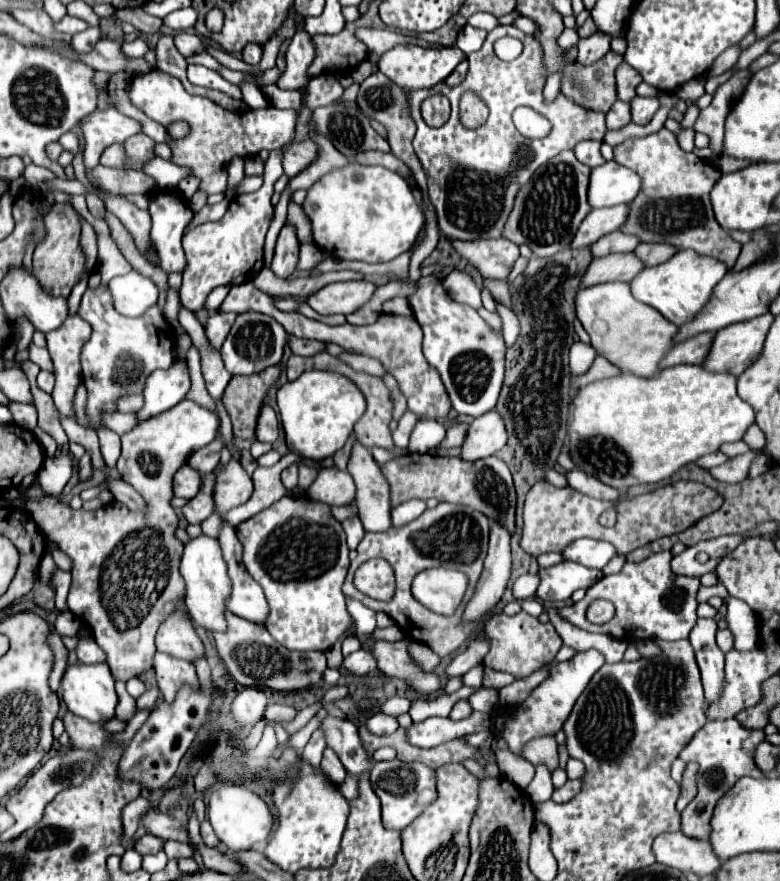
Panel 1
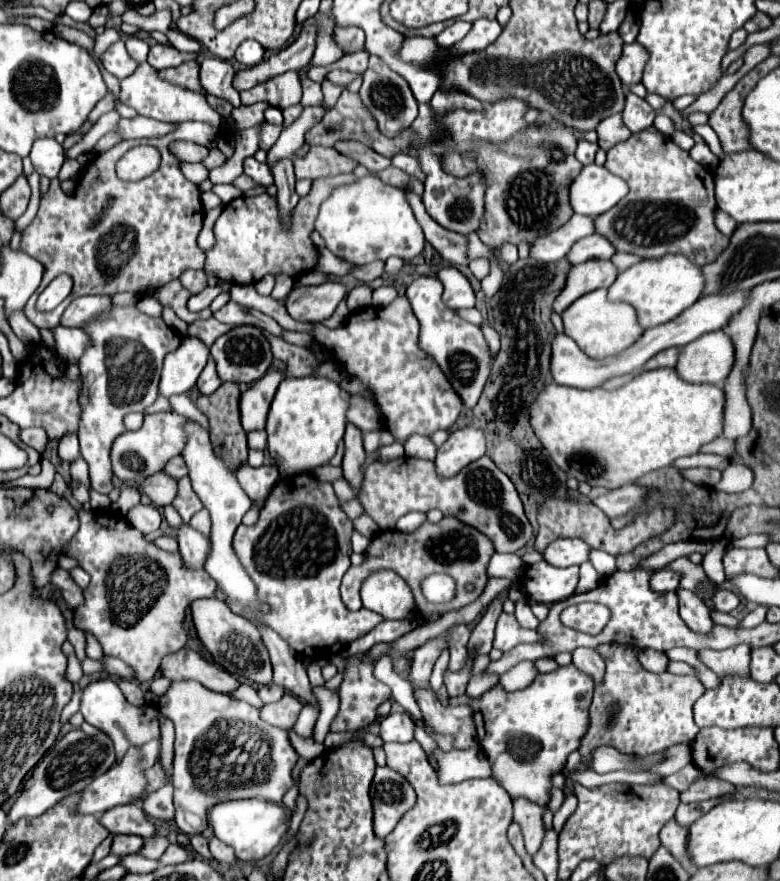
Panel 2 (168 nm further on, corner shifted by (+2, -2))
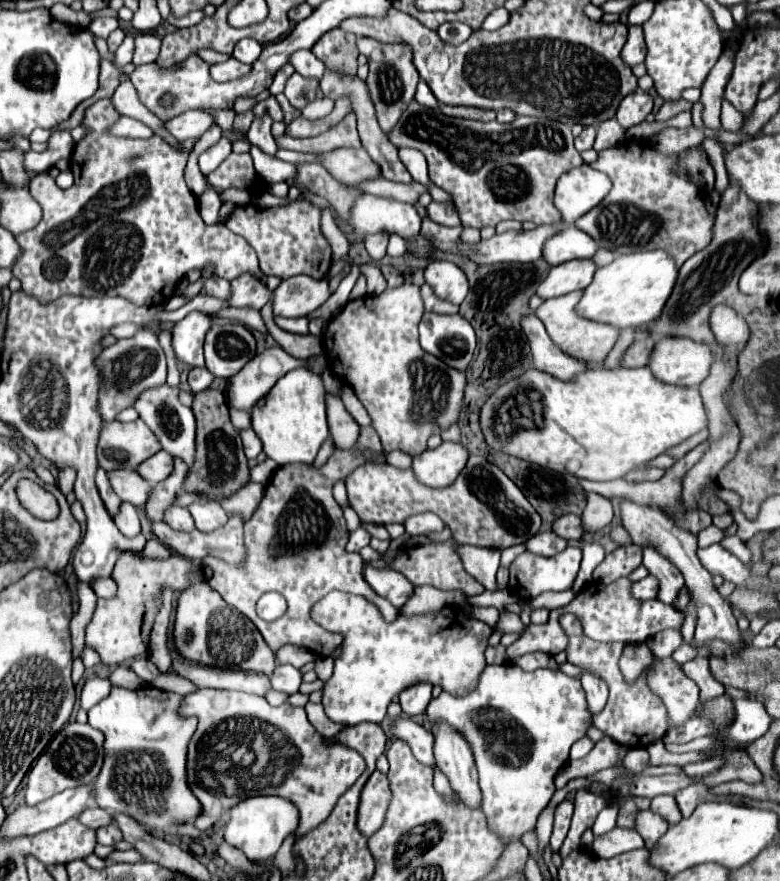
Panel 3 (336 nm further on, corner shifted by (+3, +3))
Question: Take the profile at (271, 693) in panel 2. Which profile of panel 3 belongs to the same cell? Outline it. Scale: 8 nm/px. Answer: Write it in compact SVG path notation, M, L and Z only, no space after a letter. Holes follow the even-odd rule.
M278 665L270 679L272 679L272 687L276 691L296 693L302 683L302 673L300 673L300 669L296 669L292 665Z

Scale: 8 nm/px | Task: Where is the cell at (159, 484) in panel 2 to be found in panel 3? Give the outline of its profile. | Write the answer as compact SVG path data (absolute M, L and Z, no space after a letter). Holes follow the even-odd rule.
M116 469L116 471L108 473L108 479L110 479L114 493L122 501L128 501L136 507L144 505L144 499L150 493L150 483L146 483L142 477L138 477L138 473L134 473L130 469Z

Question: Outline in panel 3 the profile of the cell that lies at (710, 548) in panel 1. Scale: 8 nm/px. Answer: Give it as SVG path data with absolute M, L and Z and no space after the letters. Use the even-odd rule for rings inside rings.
M648 575L646 579L632 583L630 593L632 593L632 597L638 599L638 601L648 601L648 599L654 599L654 597L656 597L656 587L658 587L658 585L656 585L656 579L654 579L652 575Z

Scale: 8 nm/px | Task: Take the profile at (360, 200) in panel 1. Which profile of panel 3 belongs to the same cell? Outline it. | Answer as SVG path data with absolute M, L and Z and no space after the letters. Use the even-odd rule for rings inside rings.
M362 195L352 209L348 225L354 227L354 233L348 235L348 241L352 243L364 241L366 235L378 231L398 233L408 239L420 231L420 215L414 205L386 201L376 195Z

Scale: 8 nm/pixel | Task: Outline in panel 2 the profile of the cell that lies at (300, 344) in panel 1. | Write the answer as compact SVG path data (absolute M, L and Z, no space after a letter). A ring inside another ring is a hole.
M231 300L227 306L223 306L219 312L215 312L213 316L215 316L219 322L231 324L231 326L255 324L255 326L263 328L265 332L269 332L269 334L273 334L273 336L277 336L277 338L281 338L283 332L285 332L271 316L267 316L267 314L263 314L263 312L257 312L257 310L247 310L247 308L239 306L239 304L235 304L233 300Z

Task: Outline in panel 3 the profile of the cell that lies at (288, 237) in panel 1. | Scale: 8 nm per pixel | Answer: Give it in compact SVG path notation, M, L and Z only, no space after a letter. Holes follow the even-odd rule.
M264 115L264 117L254 117L250 129L248 129L248 139L250 143L258 145L264 153L268 155L274 155L278 151L276 143L274 143L274 137L270 133L270 127L272 127L272 117L270 115Z

